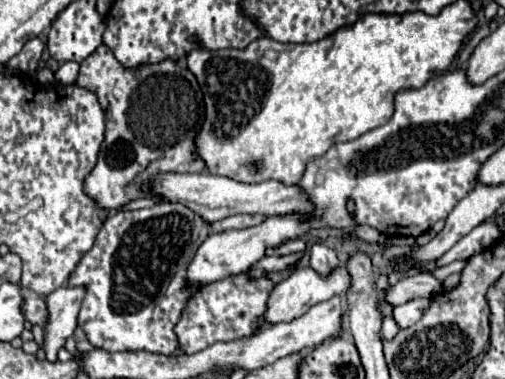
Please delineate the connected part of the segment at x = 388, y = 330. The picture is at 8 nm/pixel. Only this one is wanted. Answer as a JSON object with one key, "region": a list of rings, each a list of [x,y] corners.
{"region":[[[387,314],[387,316],[383,318],[383,326],[381,326],[381,334],[383,334],[383,336],[385,336],[387,340],[393,340],[397,332],[399,332],[399,326],[397,326],[395,318],[393,318],[391,314]]]}

